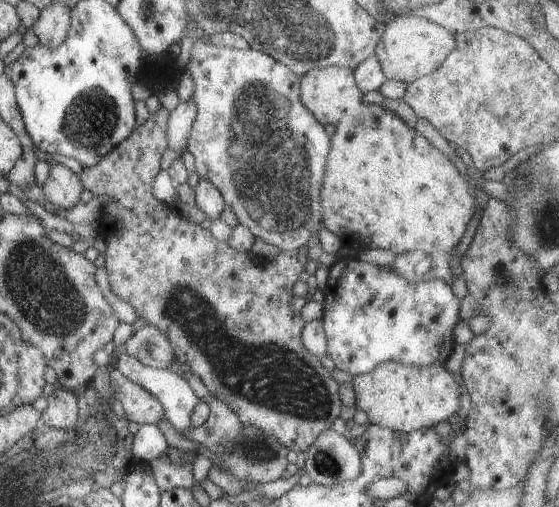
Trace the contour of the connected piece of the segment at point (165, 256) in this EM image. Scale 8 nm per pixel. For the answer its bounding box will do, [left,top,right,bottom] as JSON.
[78,106,342,456]

